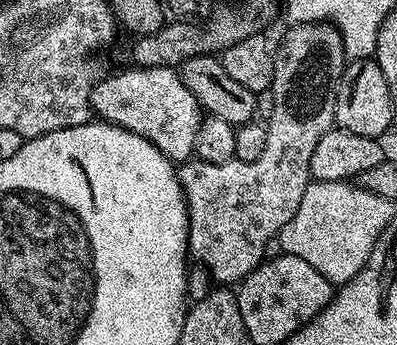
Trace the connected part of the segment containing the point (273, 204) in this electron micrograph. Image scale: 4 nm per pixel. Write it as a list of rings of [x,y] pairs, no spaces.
[[[297,23],[287,28],[284,40],[278,43],[274,54],[274,77],[272,78],[271,89],[274,93],[274,113],[266,120],[268,132],[266,133],[266,150],[258,156],[258,161],[247,163],[238,161],[236,158],[225,163],[205,163],[203,159],[196,157],[191,161],[185,162],[179,168],[180,188],[184,190],[184,203],[188,207],[188,250],[191,258],[196,259],[212,274],[213,284],[216,285],[236,285],[241,279],[245,279],[252,270],[262,262],[267,252],[267,243],[279,236],[280,230],[294,217],[294,212],[298,210],[298,205],[302,205],[302,193],[306,193],[309,182],[312,179],[312,170],[310,169],[310,156],[314,154],[314,148],[318,141],[333,130],[336,121],[336,86],[340,84],[340,78],[346,66],[346,56],[344,53],[344,42],[339,31],[335,27],[326,23]]]

